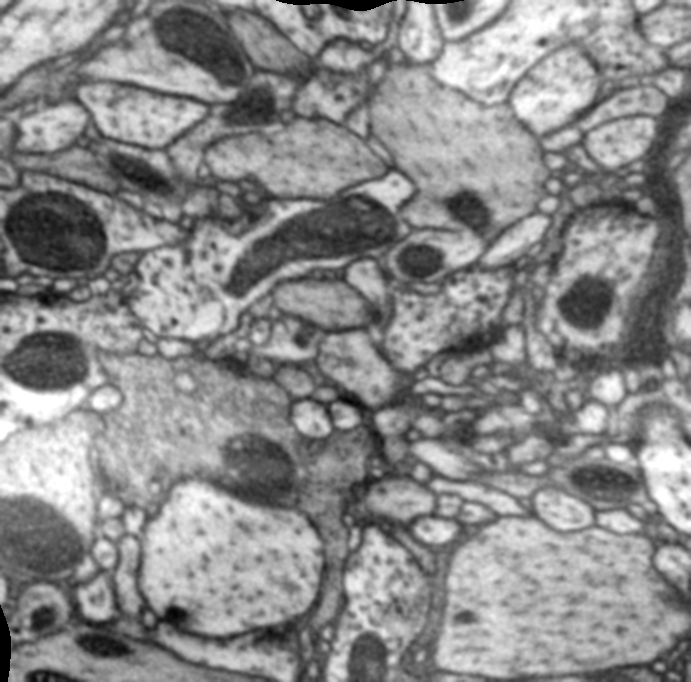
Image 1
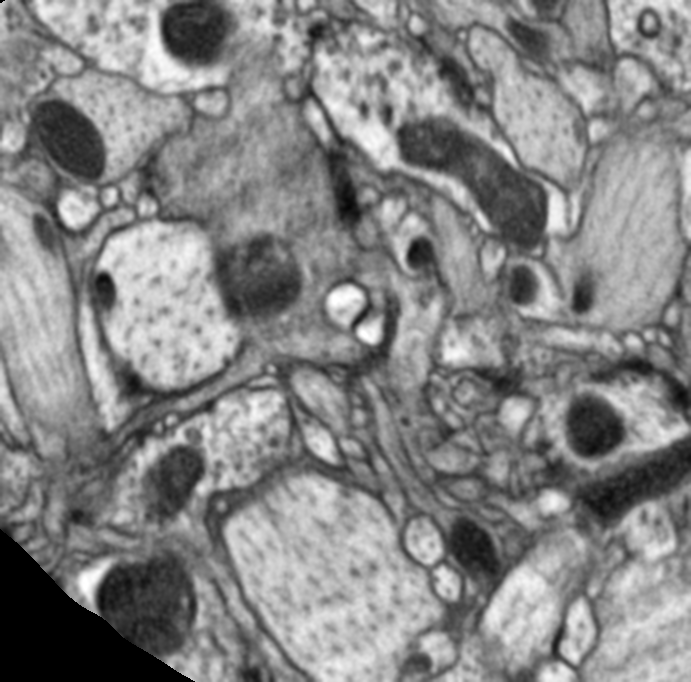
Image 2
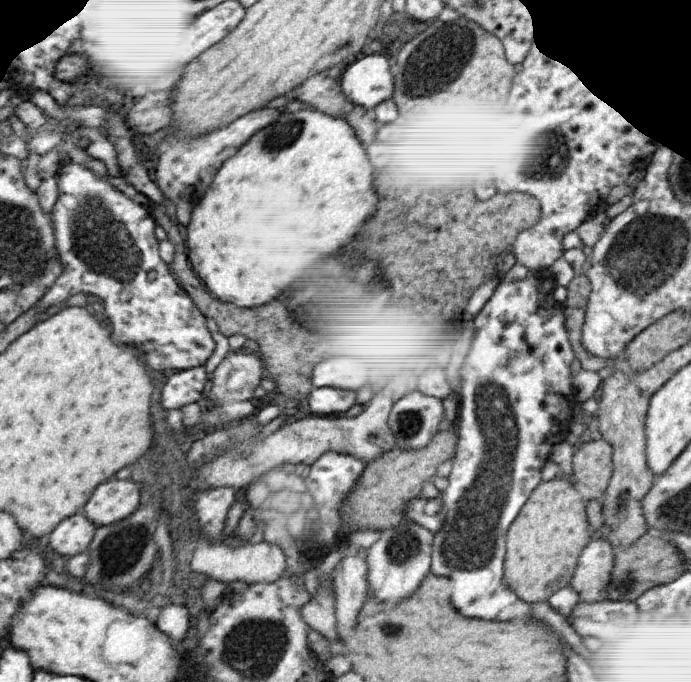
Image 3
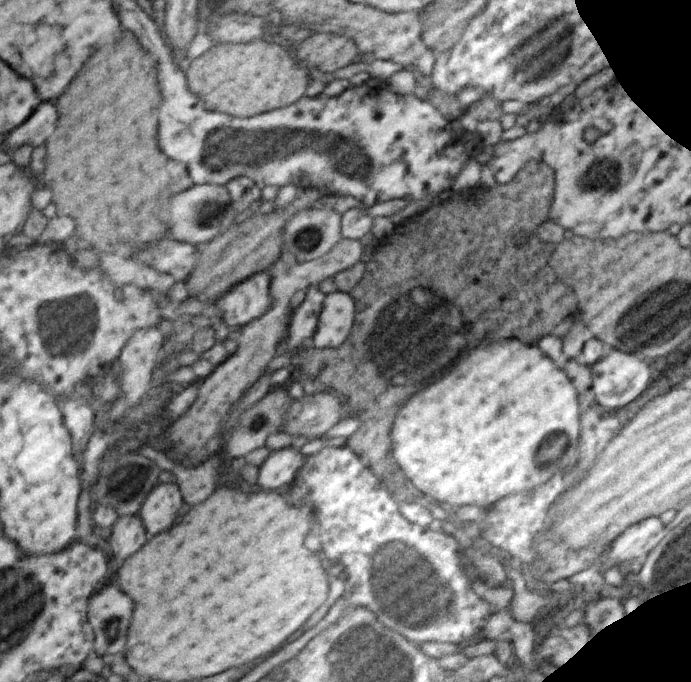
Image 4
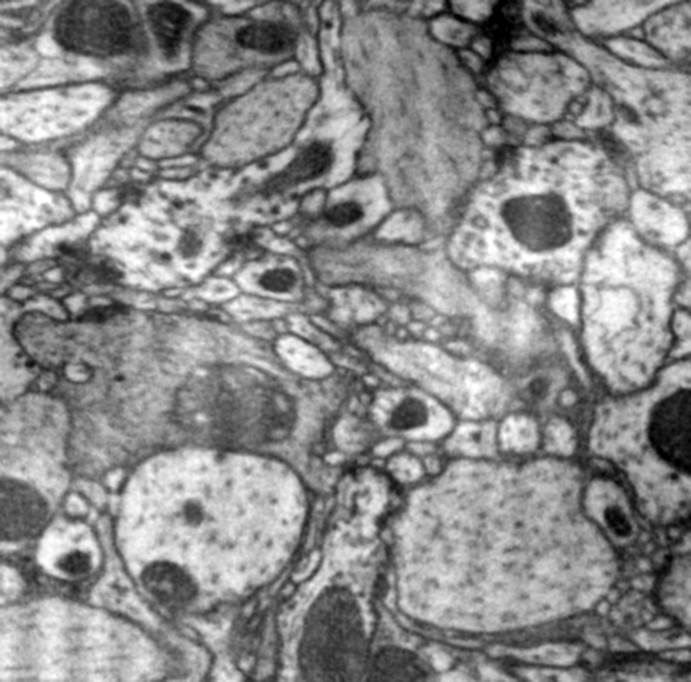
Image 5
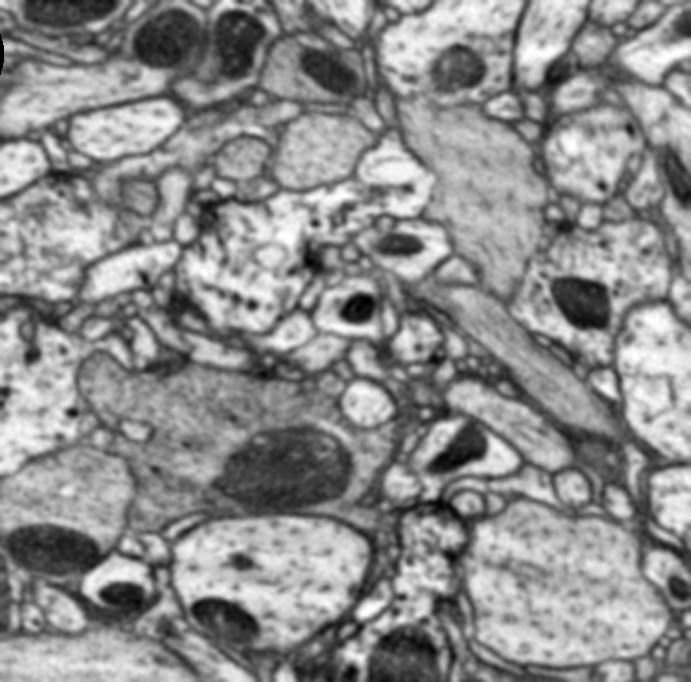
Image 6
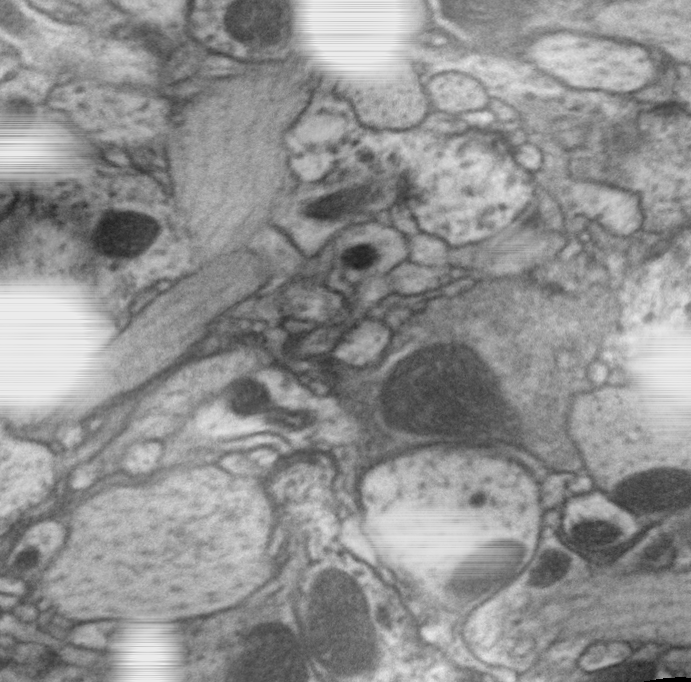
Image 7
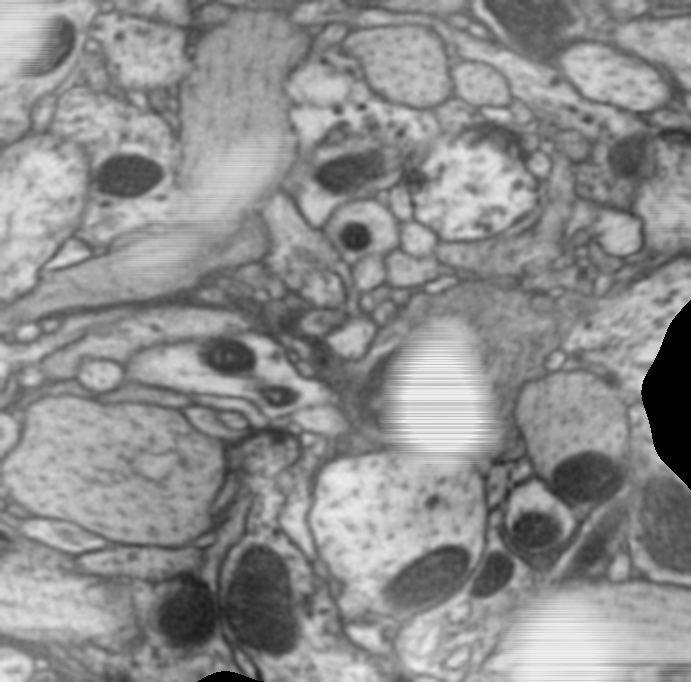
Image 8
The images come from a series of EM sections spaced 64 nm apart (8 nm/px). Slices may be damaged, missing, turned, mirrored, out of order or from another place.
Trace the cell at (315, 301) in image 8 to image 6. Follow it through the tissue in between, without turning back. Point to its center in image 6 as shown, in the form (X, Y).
(417, 338)

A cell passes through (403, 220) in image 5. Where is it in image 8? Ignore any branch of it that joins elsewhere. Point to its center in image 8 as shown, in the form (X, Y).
(297, 248)

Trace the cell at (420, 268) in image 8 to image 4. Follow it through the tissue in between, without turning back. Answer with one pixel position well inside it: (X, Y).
(196, 436)

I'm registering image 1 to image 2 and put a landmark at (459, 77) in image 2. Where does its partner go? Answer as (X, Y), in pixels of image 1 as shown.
(229, 204)

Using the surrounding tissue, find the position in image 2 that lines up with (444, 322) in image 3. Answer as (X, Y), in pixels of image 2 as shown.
(331, 183)

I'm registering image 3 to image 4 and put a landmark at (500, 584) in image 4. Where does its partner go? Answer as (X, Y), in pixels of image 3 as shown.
(124, 149)

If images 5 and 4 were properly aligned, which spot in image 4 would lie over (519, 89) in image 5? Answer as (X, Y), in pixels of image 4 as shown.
(13, 197)

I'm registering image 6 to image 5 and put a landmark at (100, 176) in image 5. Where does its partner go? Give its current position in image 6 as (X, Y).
(181, 198)

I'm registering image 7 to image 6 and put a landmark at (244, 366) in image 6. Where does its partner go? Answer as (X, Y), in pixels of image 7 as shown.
(477, 277)

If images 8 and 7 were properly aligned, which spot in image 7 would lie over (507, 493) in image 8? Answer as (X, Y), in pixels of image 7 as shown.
(564, 499)

